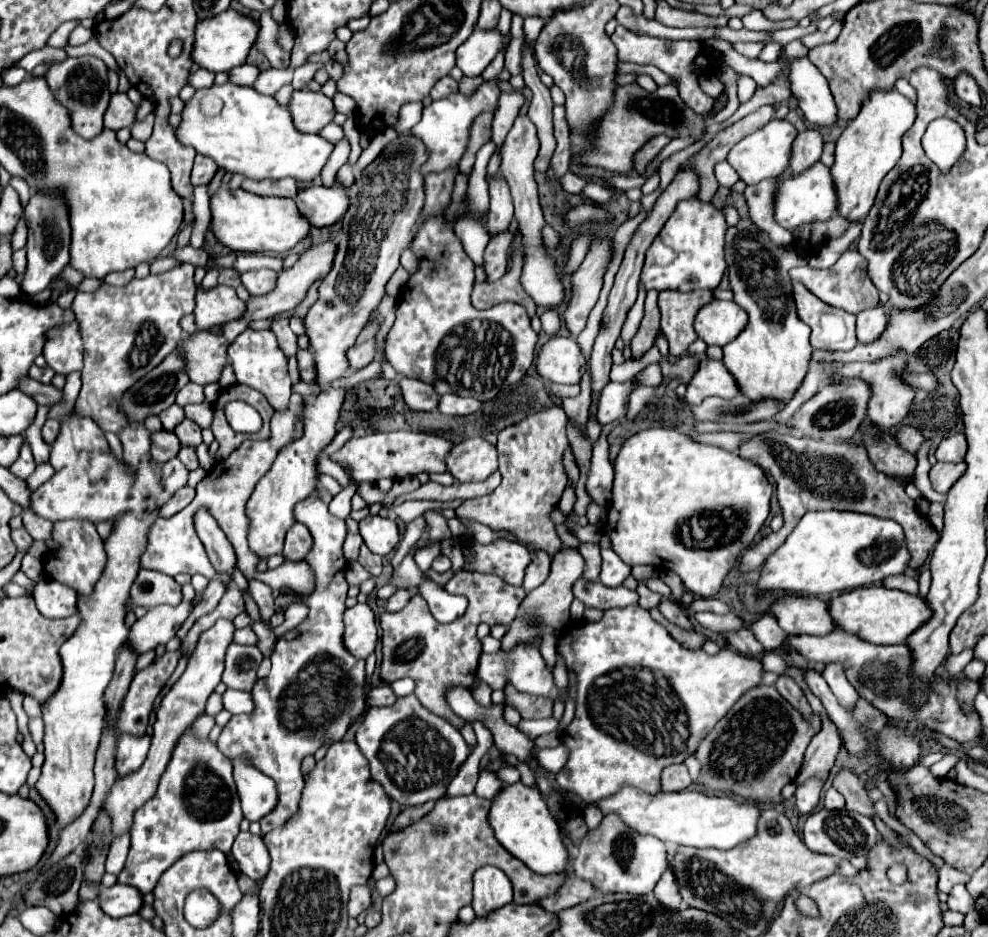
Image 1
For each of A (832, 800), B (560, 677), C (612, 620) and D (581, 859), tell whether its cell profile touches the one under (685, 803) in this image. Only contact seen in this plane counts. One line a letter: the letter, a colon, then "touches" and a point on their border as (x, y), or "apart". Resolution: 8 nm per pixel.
A: apart
B: apart
C: touches (627, 785)
D: touches (636, 830)

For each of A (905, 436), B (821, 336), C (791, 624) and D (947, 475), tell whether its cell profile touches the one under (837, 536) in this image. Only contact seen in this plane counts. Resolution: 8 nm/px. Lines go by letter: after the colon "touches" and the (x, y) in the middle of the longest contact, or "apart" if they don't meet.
A: apart
B: apart
C: touches (804, 593)
D: apart

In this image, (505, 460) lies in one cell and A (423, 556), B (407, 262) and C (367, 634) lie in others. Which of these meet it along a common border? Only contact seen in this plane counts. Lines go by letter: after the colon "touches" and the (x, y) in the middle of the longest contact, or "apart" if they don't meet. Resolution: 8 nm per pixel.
A: apart
B: apart
C: apart

